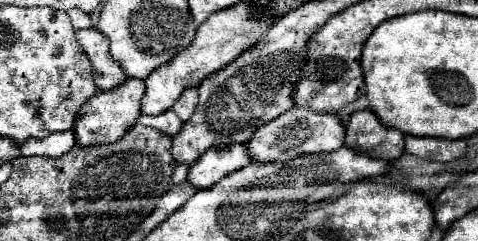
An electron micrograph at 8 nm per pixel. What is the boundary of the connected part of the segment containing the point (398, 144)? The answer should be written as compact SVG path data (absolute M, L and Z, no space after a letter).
M358 110L346 126L346 146L368 152L374 158L391 161L404 152L404 134L396 128L384 128L372 110Z

